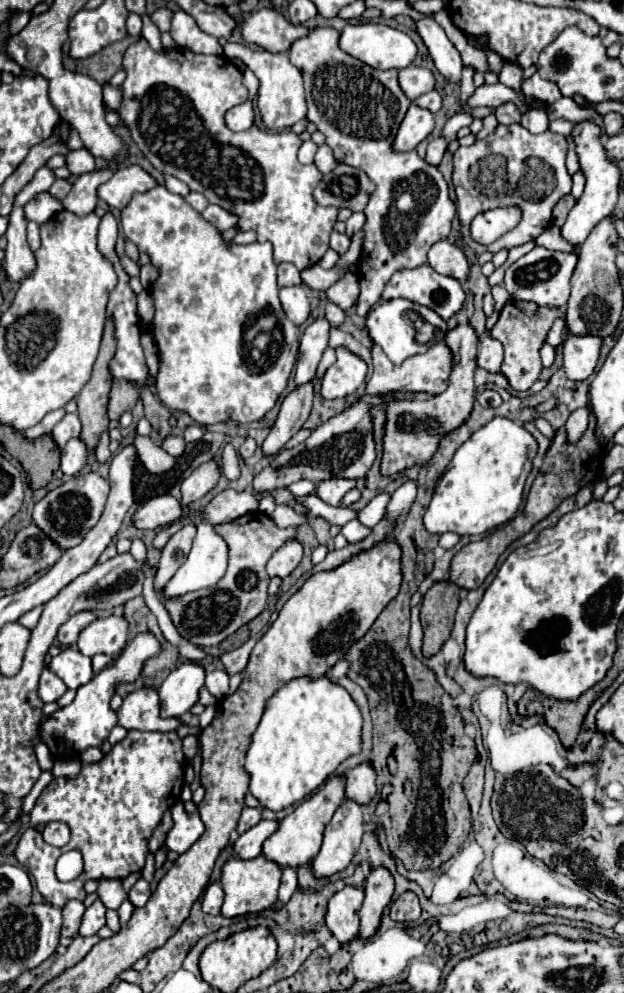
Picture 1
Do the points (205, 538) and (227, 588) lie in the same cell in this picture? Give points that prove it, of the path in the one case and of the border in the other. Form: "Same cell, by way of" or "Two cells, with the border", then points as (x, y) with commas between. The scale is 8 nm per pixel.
Two cells, with the border (164, 601), (211, 587), (222, 580), (228, 566), (228, 546), (224, 538), (219, 533), (216, 533), (215, 526)

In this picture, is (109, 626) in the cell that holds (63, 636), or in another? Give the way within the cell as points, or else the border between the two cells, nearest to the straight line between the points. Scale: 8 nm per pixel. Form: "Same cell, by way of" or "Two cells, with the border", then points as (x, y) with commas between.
Two cells, with the border (74, 646), (78, 642), (78, 637), (80, 636), (80, 633), (84, 629), (86, 629), (86, 627), (88, 627), (90, 623), (93, 623), (97, 618)

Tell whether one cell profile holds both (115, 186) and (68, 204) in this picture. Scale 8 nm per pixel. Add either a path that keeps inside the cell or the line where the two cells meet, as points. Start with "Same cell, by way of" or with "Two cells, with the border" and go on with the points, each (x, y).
Two cells, with the border (99, 202), (99, 199), (96, 195), (97, 188), (100, 187), (100, 185), (106, 183), (106, 181), (108, 181), (108, 179), (112, 177), (114, 169)

